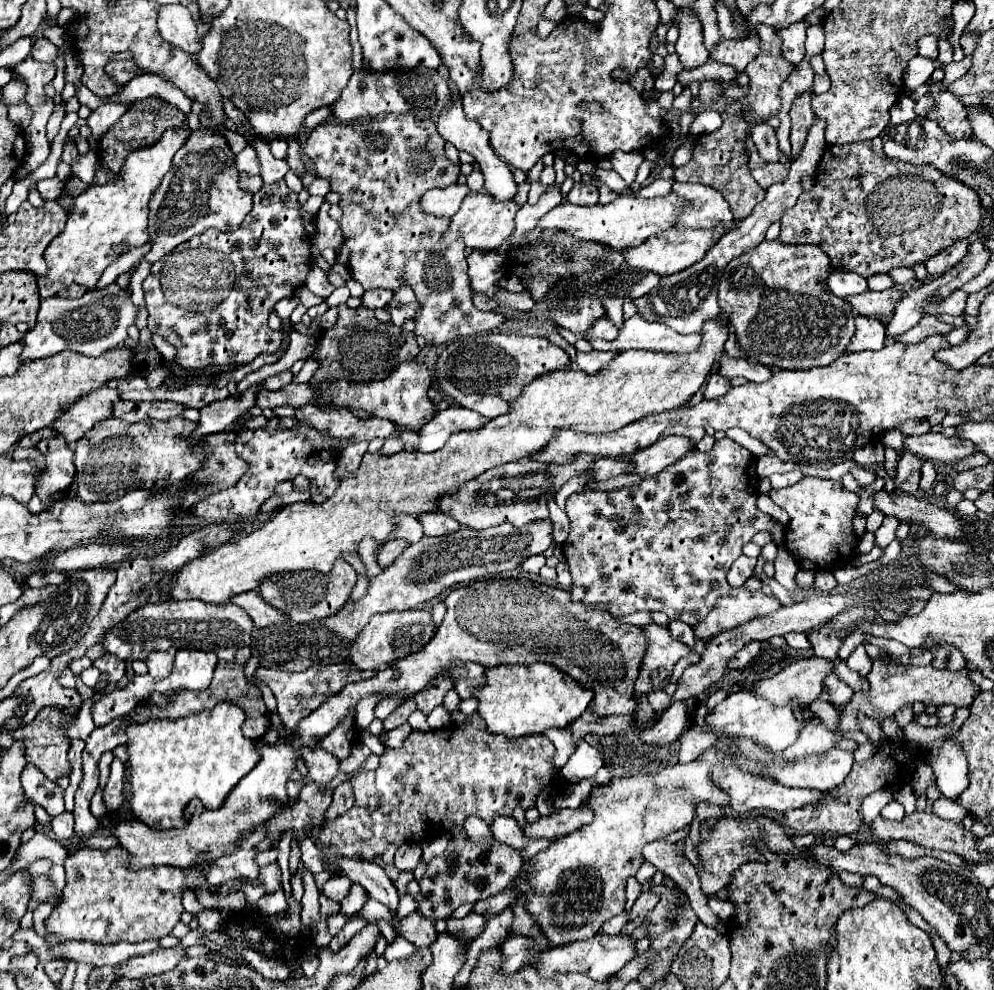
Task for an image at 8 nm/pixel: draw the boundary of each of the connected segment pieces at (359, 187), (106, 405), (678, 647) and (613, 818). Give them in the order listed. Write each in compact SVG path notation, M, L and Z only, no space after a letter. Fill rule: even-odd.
M387 115L383 117L381 121L363 121L363 123L349 123L349 125L341 125L341 123L321 123L317 125L307 141L305 141L305 147L303 147L303 155L307 159L313 161L315 165L315 171L319 177L325 177L331 181L331 191L337 191L341 193L341 203L339 207L343 209L343 219L341 219L341 229L345 233L345 245L349 247L351 251L351 259L349 259L349 269L351 269L351 275L353 279L357 279L363 289L399 289L401 283L409 283L417 295L417 301L421 305L421 309L417 311L415 315L415 321L417 321L417 327L415 327L415 335L421 335L427 345L431 347L437 347L437 345L447 345L447 343L453 343L455 339L459 337L471 337L475 333L481 333L481 331L491 331L491 329L497 329L505 319L499 315L499 313L491 313L491 311L479 311L475 305L473 305L473 293L471 293L471 287L469 287L469 277L467 277L467 249L461 241L457 243L451 243L451 245L441 245L439 243L439 237L441 233L449 227L449 219L439 219L439 217L433 217L433 215L425 215L419 211L419 199L423 197L425 191L433 189L433 187L449 187L451 183L457 181L457 175L459 175L459 165L453 165L445 153L443 153L443 145L445 141L441 139L439 131L437 131L437 125L433 121L419 121L415 119L413 115Z
M101 387L81 397L75 405L71 405L53 427L61 433L69 445L75 445L95 423L113 417L113 405L119 401L119 389Z
M649 625L645 627L645 633L649 643L637 679L637 693L651 693L665 689L667 683L671 681L675 663L691 653L691 647L673 639L669 629L663 629L659 625ZM653 671L655 679L651 679Z
M725 741L715 743L711 749L707 749L701 759L685 765L671 765L663 767L651 773L631 773L625 777L613 779L609 785L597 785L593 787L591 797L585 801L587 807L593 809L595 819L591 825L585 825L565 837L559 837L549 849L537 853L533 857L533 867L537 875L529 879L533 885L531 891L521 893L515 889L517 895L525 895L527 909L537 917L539 927L547 935L547 939L553 945L565 945L579 939L593 937L601 925L623 913L625 907L625 883L631 875L637 873L639 865L643 863L641 849L643 845L655 841L659 835L667 835L671 831L677 831L691 823L693 811L699 803L713 803L717 807L729 807L729 797L713 783L711 769L717 763L725 761L725 747L729 747Z

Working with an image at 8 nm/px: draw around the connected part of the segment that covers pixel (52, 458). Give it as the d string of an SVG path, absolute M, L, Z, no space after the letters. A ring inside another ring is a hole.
M61 435L39 441L37 449L47 457L47 465L45 465L45 471L41 473L35 493L49 507L49 503L47 503L49 495L69 489L69 485L73 481L73 475L75 475L73 455L75 453L71 447L67 447L67 443L65 443L65 439L61 439Z

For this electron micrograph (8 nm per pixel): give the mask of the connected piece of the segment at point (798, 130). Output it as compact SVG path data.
M809 91L801 93L795 101L793 101L793 107L791 107L791 149L793 149L793 157L797 159L801 147L805 145L805 137L807 137L807 131L811 127L811 123L815 121L815 115L813 115L813 109L811 109L811 95Z

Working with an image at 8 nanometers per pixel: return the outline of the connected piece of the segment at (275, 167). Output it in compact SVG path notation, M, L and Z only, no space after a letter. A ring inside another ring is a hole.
M255 137L253 139L253 147L257 149L259 161L261 161L261 177L265 183L275 183L281 181L285 177L285 173L289 171L289 165L283 159L275 159L269 151L269 141Z

